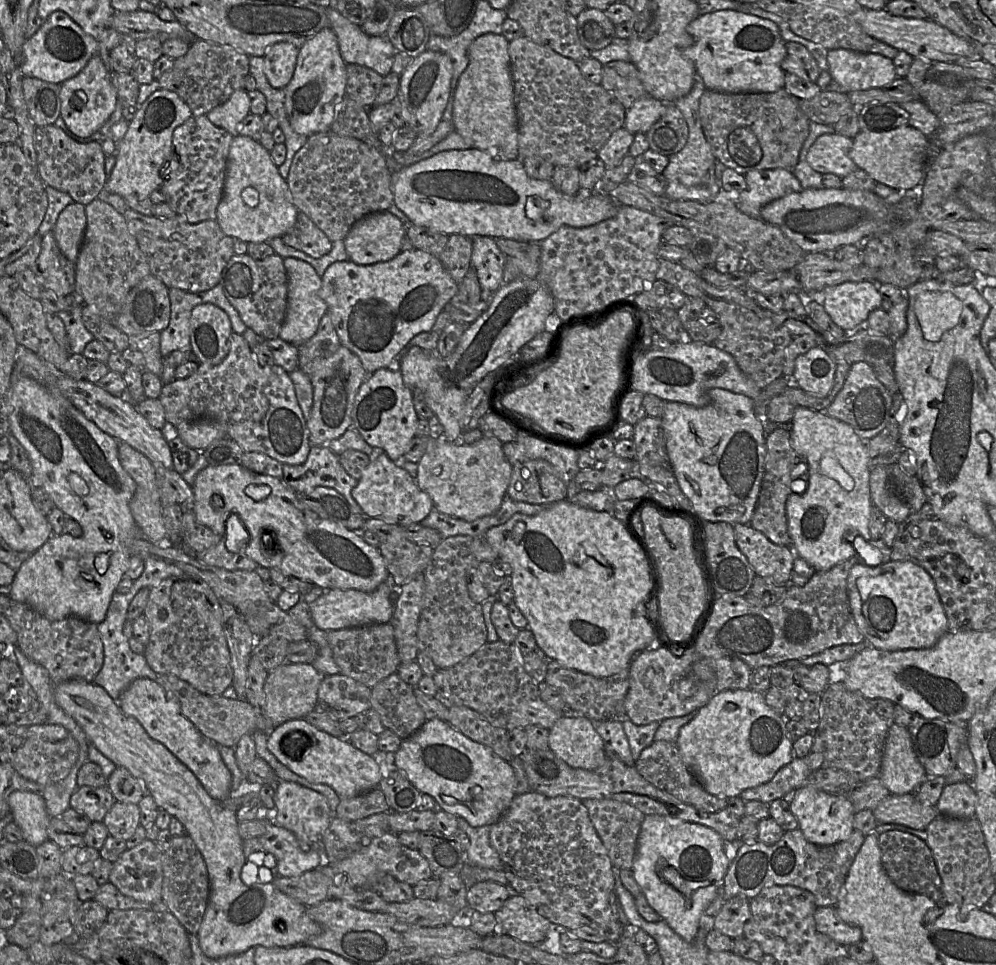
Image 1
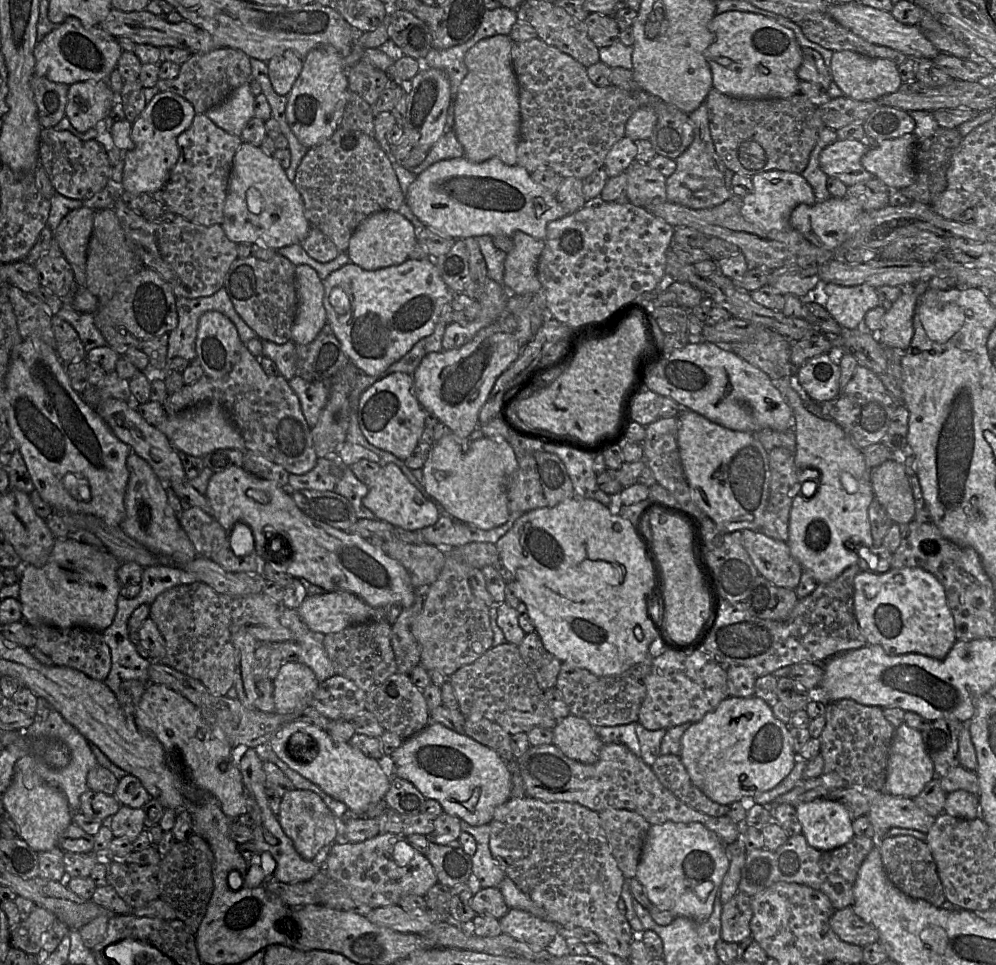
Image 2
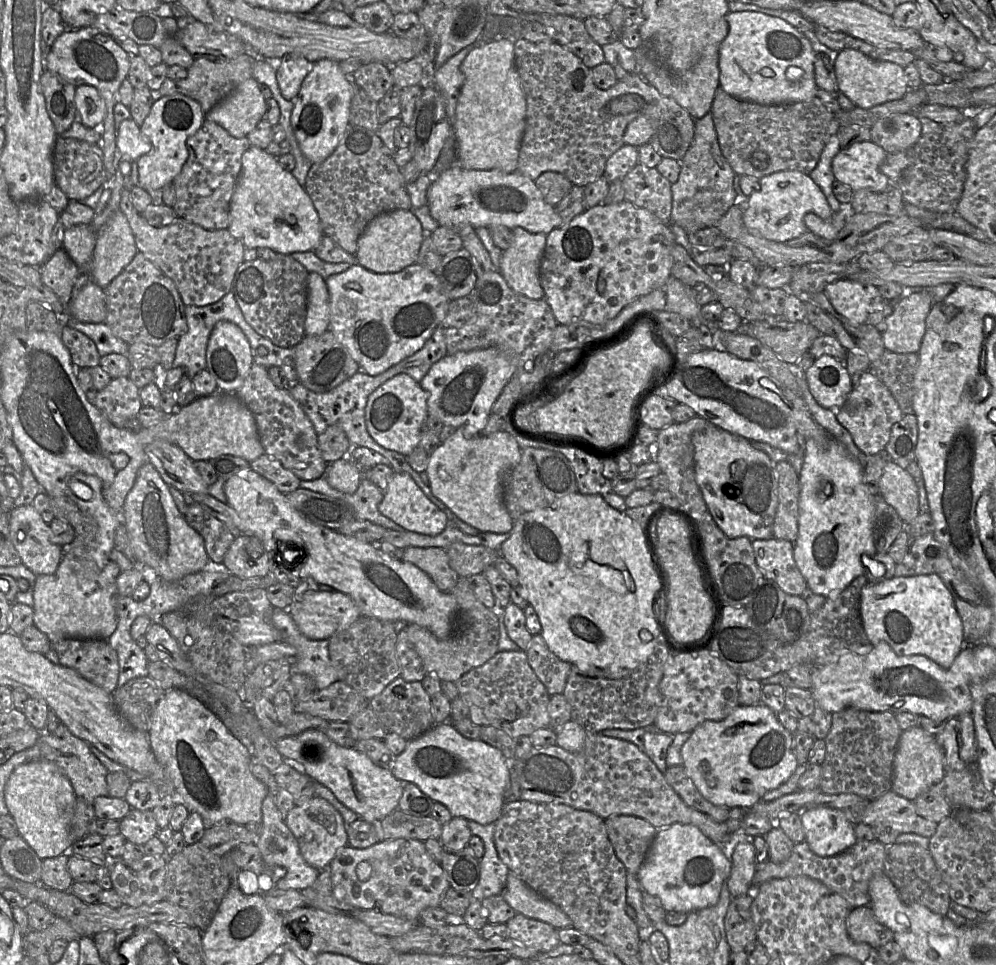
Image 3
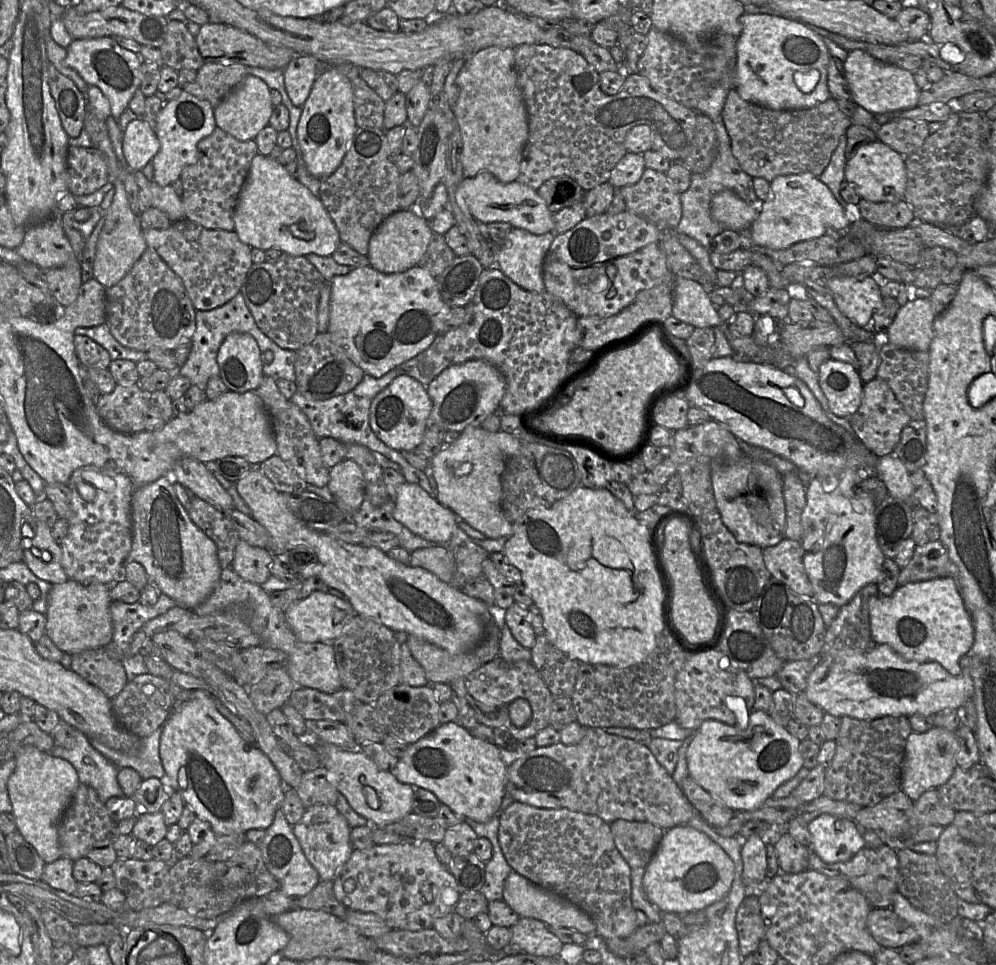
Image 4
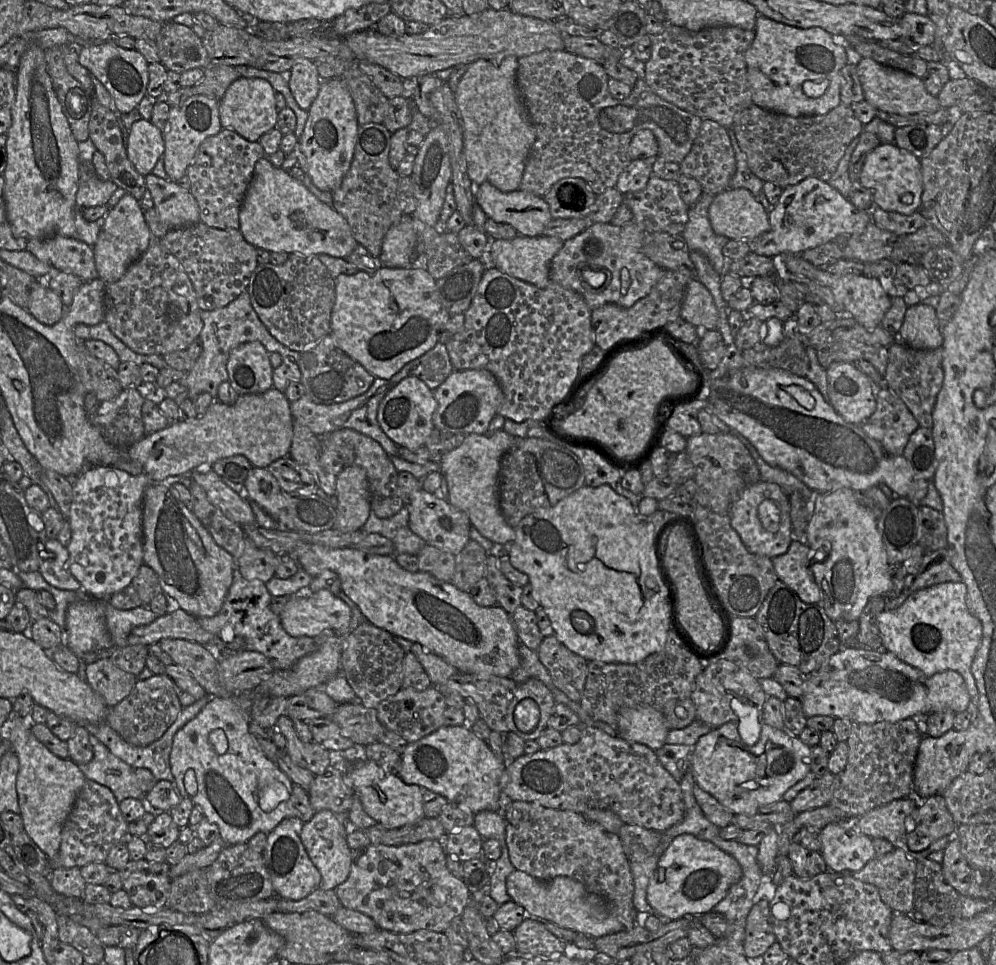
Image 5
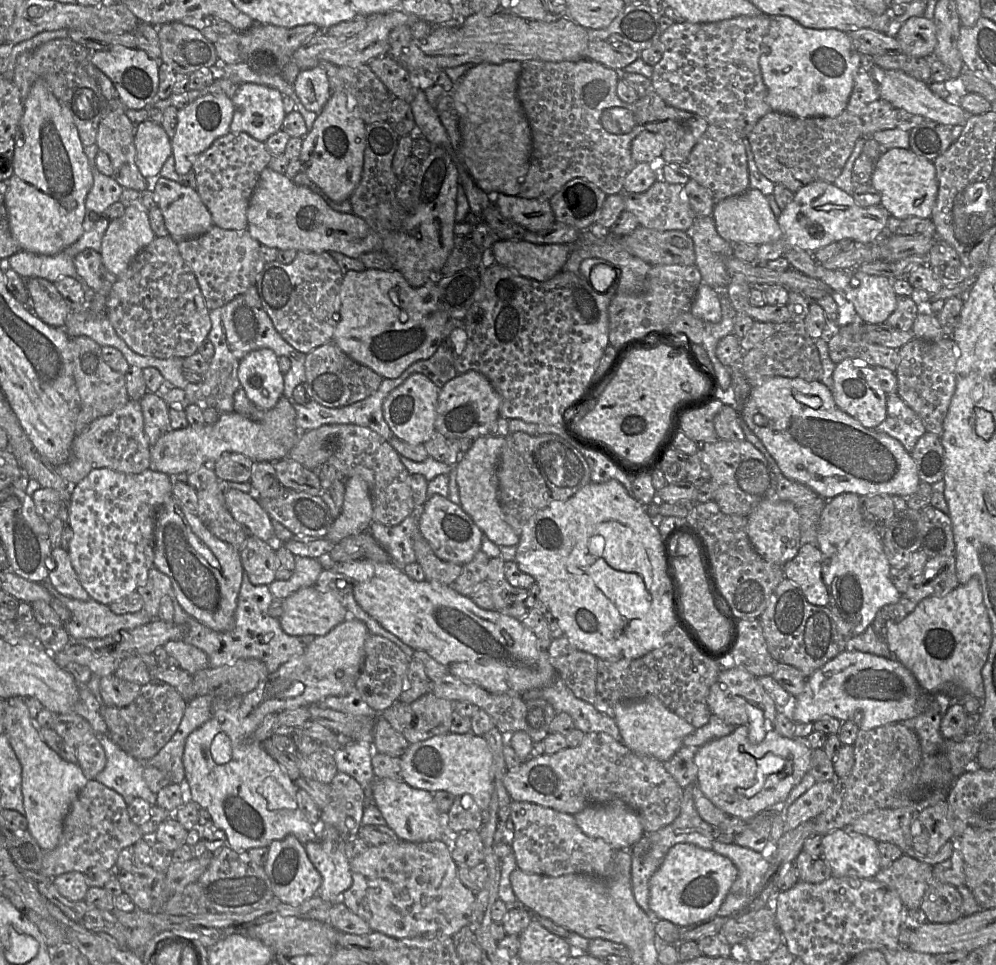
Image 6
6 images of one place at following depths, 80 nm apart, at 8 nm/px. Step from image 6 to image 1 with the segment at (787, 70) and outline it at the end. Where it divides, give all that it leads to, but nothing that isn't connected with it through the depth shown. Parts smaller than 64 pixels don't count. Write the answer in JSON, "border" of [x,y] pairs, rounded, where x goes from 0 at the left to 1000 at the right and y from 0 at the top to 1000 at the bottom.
{"border":[[[721,10],[700,17],[690,32],[697,44],[688,52],[688,58],[697,65],[700,81],[709,92],[728,96],[775,96],[786,92],[788,75],[784,65],[790,55],[789,44],[777,23],[739,10]]]}

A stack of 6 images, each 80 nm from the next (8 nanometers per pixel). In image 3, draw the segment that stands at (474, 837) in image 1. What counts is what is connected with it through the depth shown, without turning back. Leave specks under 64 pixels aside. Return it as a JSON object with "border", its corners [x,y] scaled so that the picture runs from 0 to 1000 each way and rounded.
{"border":[[[474,850],[469,852],[474,864],[482,867],[486,873],[486,886],[481,891],[482,912],[478,920],[479,927],[485,931],[505,927],[509,907],[512,903],[501,888],[497,877],[496,861],[498,852],[493,852],[489,855],[484,855]]]}

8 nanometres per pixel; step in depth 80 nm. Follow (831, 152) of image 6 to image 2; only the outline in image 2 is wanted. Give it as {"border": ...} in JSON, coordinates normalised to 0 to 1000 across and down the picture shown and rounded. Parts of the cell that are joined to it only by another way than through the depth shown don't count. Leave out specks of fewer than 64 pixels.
{"border":[[[715,91],[707,107],[710,109],[713,139],[721,162],[732,176],[747,182],[755,183],[773,176],[804,180],[811,171],[823,137],[828,133],[821,110],[803,96],[781,103],[738,102]]]}

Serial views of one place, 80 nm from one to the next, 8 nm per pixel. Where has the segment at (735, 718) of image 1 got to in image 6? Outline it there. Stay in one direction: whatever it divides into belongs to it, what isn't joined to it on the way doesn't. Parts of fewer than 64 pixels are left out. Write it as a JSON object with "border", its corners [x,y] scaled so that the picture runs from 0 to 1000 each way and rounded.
{"border":[[[749,751],[725,765],[715,767],[698,779],[699,813],[731,846],[753,849],[787,834],[794,821],[812,801],[815,776],[809,765],[789,765],[773,756],[762,771],[755,771]]]}

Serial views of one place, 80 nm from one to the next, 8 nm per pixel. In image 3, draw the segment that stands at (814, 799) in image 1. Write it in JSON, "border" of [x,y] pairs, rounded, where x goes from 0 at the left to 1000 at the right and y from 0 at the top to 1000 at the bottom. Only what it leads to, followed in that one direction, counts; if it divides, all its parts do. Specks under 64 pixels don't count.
{"border":[[[818,835],[803,841],[808,869],[817,884],[825,888],[841,886],[860,872],[857,854],[841,838]]]}

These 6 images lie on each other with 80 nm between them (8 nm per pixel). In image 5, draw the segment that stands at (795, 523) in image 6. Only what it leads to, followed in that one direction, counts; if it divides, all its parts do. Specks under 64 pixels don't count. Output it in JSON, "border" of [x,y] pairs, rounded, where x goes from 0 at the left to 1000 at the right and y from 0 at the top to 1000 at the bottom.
{"border":[[[762,498],[747,506],[733,525],[734,545],[754,572],[772,578],[789,573],[795,559],[793,520],[781,502]]]}

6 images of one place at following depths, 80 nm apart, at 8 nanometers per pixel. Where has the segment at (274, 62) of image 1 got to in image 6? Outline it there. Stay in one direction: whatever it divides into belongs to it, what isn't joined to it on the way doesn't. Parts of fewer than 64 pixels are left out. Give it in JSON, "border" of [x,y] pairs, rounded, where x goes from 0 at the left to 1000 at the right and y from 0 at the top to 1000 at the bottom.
{"border":[[[323,67],[303,72],[293,89],[304,110],[318,118],[324,113],[333,95]]]}

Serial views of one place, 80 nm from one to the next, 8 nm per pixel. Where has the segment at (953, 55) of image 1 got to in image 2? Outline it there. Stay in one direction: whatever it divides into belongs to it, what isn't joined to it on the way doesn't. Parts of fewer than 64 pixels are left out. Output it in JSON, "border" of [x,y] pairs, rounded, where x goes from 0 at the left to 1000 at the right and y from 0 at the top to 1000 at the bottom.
{"border":[[[862,1],[835,4],[832,7],[832,16],[843,26],[870,44],[896,50],[909,56],[911,59],[938,61],[944,55],[930,39],[924,27],[904,24],[894,12],[868,6]]]}

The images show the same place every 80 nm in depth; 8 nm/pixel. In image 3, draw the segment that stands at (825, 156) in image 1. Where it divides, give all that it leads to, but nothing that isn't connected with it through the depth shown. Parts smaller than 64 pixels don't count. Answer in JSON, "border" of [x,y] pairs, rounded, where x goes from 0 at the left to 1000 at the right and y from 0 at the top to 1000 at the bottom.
{"border":[[[876,146],[860,147],[850,153],[845,153],[835,166],[835,177],[840,188],[850,191],[856,198],[873,196],[879,199],[891,197],[897,190],[886,178],[885,173],[892,159]]]}

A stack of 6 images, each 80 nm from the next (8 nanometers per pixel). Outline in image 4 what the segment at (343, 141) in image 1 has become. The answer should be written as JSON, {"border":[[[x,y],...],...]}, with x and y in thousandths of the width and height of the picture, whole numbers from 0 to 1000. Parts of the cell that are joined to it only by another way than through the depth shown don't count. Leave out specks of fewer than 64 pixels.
{"border":[[[358,132],[356,138],[349,150],[346,162],[341,172],[329,183],[322,187],[321,199],[319,205],[328,218],[331,226],[333,227],[341,246],[343,253],[347,253],[357,259],[358,261],[368,264],[370,249],[378,238],[378,236],[392,223],[403,218],[403,179],[401,178],[397,168],[395,168],[390,161],[390,147],[388,142],[388,135],[385,133],[377,132]]]}

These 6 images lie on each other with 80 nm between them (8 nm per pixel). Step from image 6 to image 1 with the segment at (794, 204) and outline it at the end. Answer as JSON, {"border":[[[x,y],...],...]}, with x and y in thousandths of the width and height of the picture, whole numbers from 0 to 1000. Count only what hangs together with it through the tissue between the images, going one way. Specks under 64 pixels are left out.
{"border":[[[780,174],[756,176],[747,180],[747,184],[750,190],[749,196],[744,198],[741,202],[735,203],[739,204],[742,218],[756,226],[763,226],[764,217],[769,211],[785,205],[790,201],[803,199],[806,197],[803,188],[796,181],[794,177],[788,175]]]}

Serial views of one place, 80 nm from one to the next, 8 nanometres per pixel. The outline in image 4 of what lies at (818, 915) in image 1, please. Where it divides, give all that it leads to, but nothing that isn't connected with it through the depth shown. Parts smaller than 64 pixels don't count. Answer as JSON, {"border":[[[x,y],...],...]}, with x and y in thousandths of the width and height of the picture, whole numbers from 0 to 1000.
{"border":[[[876,941],[870,951],[870,961],[886,982],[904,982],[922,977],[923,974],[920,963],[895,941]]]}

